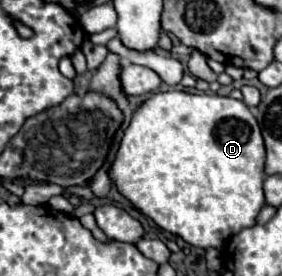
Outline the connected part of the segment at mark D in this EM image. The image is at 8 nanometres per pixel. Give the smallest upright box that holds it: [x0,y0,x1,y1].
[110,91,266,249]

